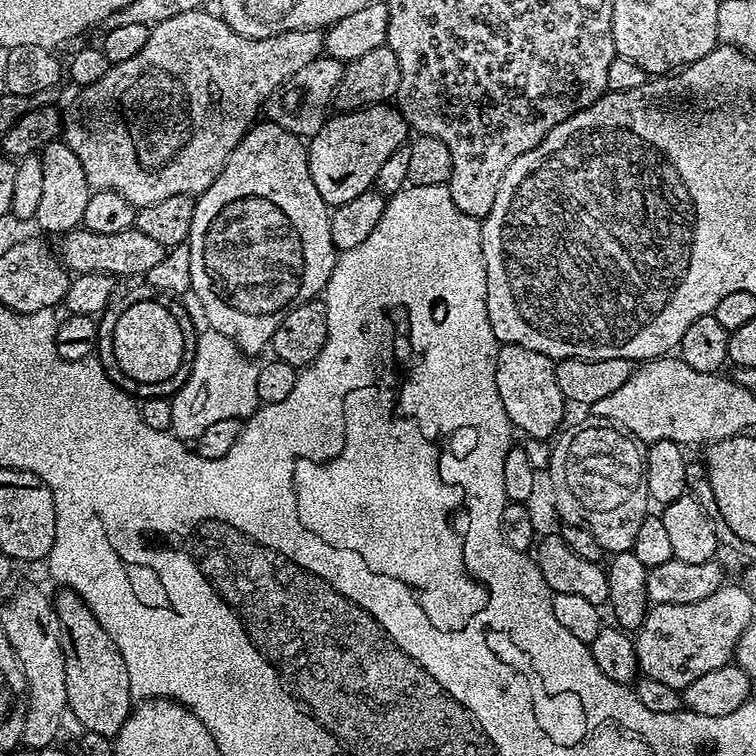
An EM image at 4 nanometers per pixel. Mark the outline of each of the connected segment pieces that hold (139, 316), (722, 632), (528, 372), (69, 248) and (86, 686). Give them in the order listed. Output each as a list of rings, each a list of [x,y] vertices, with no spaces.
[[[140,300],[132,304],[116,320],[112,328],[112,356],[116,364],[132,380],[140,384],[155,386],[171,381],[171,376],[176,371],[181,371],[184,363],[184,335],[180,329],[180,322],[177,313],[171,312],[164,304],[156,300]]]
[[[725,582],[721,588],[714,590],[714,594],[710,594],[710,598],[702,598],[702,602],[658,604],[649,607],[647,616],[634,636],[640,672],[649,680],[666,682],[666,686],[682,690],[690,686],[694,678],[702,678],[702,674],[710,674],[710,670],[726,666],[735,657],[738,642],[754,618],[752,604],[754,598],[743,586],[739,583]]]
[[[500,344],[496,353],[496,385],[498,398],[502,398],[502,406],[506,406],[508,420],[517,433],[525,432],[525,437],[542,441],[557,435],[564,423],[565,398],[558,390],[556,364],[551,356],[526,350],[521,344]]]
[[[81,226],[67,234],[61,235],[60,256],[72,274],[86,275],[103,272],[113,278],[120,276],[147,277],[158,262],[162,262],[166,248],[139,231],[135,226],[122,230],[118,234],[94,234]]]
[[[60,590],[60,593],[54,596],[54,609],[55,622],[59,625],[65,656],[67,711],[72,712],[78,721],[82,722],[85,732],[115,738],[134,707],[128,663],[122,658],[116,640],[110,638],[102,622],[98,622],[98,618],[90,610],[88,601],[79,594],[71,590]]]

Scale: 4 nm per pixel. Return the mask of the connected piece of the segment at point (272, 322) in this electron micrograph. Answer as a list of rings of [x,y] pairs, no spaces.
[[[271,122],[253,124],[230,154],[228,165],[222,169],[216,181],[205,192],[199,193],[195,203],[193,224],[190,226],[186,243],[190,250],[191,291],[196,292],[201,306],[204,307],[204,316],[208,319],[207,327],[211,331],[226,334],[226,338],[233,340],[245,353],[253,354],[252,352],[258,351],[259,348],[267,349],[272,343],[274,330],[278,330],[282,318],[286,318],[286,314],[290,314],[290,310],[294,310],[294,306],[302,306],[302,302],[317,299],[323,293],[338,259],[338,253],[330,234],[330,222],[332,221],[330,206],[324,201],[322,194],[318,194],[318,186],[314,186],[314,178],[310,178],[308,150],[305,141],[301,137],[290,134],[290,130]]]

